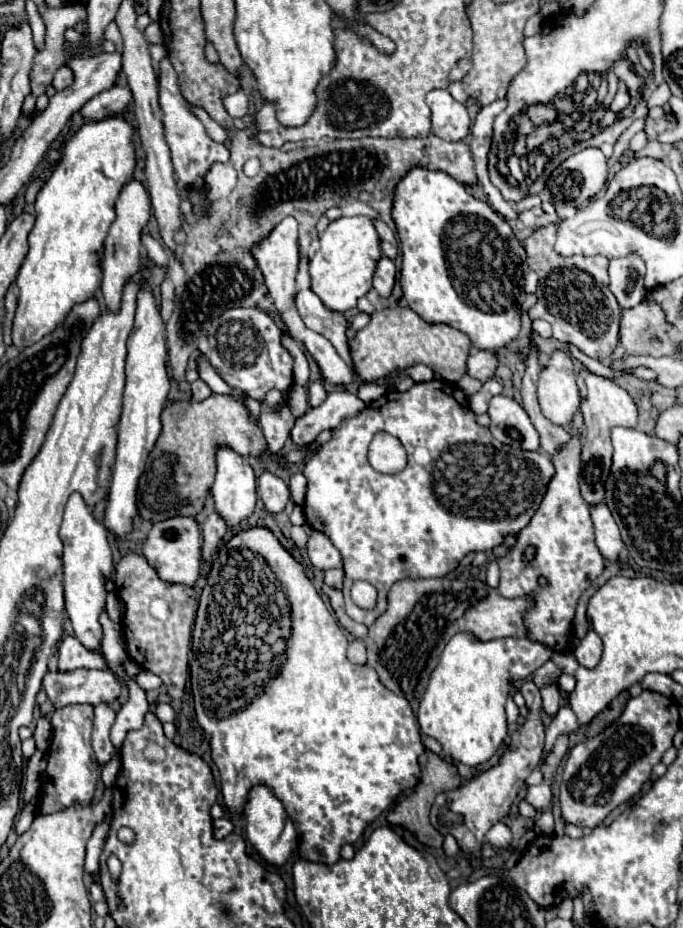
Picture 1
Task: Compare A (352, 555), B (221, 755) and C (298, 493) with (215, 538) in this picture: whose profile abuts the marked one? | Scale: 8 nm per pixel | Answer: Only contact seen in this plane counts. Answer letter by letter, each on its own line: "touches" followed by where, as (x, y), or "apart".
A: apart
B: touches (217, 552)
C: apart

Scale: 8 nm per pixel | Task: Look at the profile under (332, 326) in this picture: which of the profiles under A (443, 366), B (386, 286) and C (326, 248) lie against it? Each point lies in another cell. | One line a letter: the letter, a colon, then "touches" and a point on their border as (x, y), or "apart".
A: touches (349, 352)
B: apart
C: touches (324, 304)

